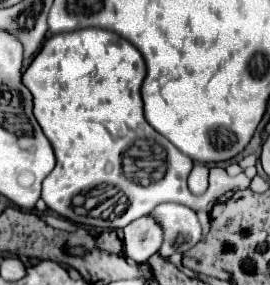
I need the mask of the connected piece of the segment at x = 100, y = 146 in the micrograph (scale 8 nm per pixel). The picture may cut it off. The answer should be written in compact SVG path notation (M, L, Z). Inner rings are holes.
M79 29L71 33L51 35L41 51L35 55L33 63L25 71L25 85L33 93L33 113L37 123L41 125L45 137L51 141L57 165L55 169L43 179L43 191L41 199L47 203L47 207L61 217L87 225L87 227L101 227L101 229L119 229L127 227L135 219L151 213L153 207L165 201L187 205L193 211L207 211L211 213L213 205L227 203L237 191L243 191L249 187L249 177L229 177L225 169L213 167L209 171L209 189L207 195L191 195L187 189L187 177L193 169L193 161L185 157L177 147L173 147L163 135L159 135L143 117L143 101L141 101L141 85L147 75L145 61L141 53L127 41L121 39L121 35L107 31L107 29ZM137 139L149 139L153 143L159 143L161 155L155 167L159 173L155 175L155 183L143 187L133 183L123 175L123 153L137 141Z

